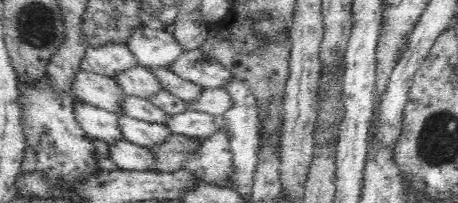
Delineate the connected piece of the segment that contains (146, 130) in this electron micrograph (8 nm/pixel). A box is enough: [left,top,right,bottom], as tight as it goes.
[119,115,173,148]

